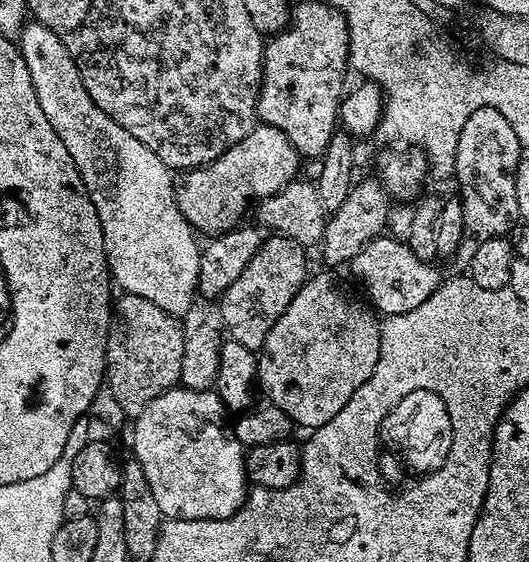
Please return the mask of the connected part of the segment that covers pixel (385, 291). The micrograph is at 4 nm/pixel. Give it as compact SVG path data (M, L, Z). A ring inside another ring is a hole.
M391 238L370 240L368 246L364 246L364 250L360 250L360 254L356 254L348 265L349 271L358 275L358 280L366 291L365 299L383 317L408 314L408 310L416 310L416 306L428 302L428 298L444 279L443 273L438 273L434 267L433 263L416 258L410 248L400 246Z

